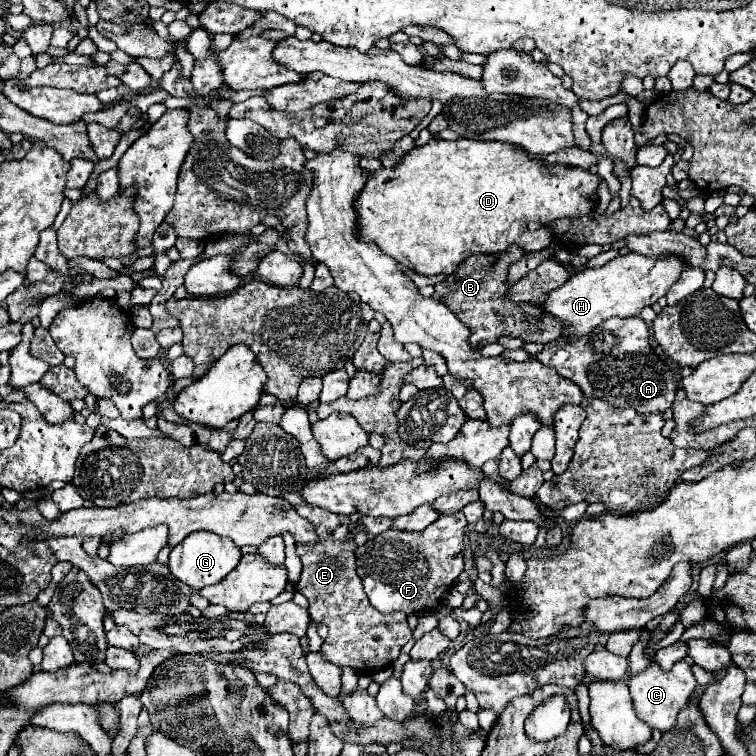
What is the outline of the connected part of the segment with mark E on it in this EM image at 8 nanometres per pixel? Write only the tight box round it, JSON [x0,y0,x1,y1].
[294,504,412,674]

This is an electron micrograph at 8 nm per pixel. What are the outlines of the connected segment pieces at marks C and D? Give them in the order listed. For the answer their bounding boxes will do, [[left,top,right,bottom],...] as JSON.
[[628,660,698,732],[354,138,600,274]]

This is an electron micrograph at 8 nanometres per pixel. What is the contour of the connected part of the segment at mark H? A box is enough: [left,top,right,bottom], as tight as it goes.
[540,252,686,336]

